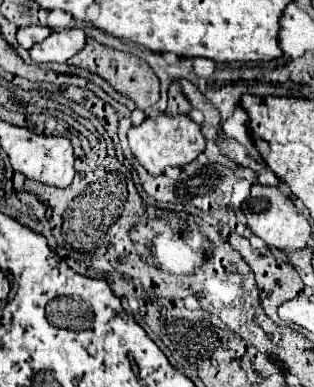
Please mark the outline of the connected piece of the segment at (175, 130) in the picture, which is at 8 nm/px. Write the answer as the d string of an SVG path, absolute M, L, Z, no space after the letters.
M161 113L157 117L147 117L139 127L129 129L127 139L135 159L151 175L163 175L167 167L185 167L205 151L205 137L201 133L201 127L193 123L187 115L171 117Z

